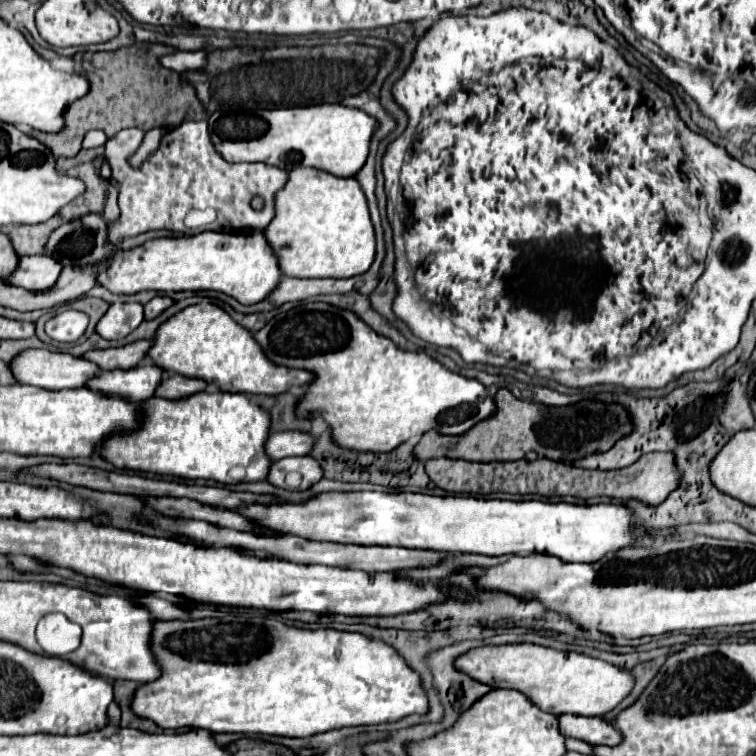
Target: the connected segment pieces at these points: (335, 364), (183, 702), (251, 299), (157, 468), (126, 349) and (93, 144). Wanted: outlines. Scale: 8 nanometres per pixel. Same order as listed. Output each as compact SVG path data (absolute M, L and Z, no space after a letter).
M328 303L300 305L288 313L278 313L272 321L268 321L256 333L256 341L270 361L316 373L316 379L310 383L308 393L298 405L298 415L324 417L340 447L346 449L388 453L400 443L412 437L422 437L428 431L460 435L472 429L472 425L478 421L484 421L496 413L494 397L488 395L486 387L478 379L462 377L426 353L400 349L392 339L368 329L368 325L364 325L364 321L360 321L360 317L348 309L338 309Z
M234 615L218 617L218 619L196 619L196 621L156 621L152 633L152 651L156 653L158 663L162 665L162 677L142 685L132 701L132 711L144 719L152 719L162 729L206 729L210 733L262 733L262 735L280 735L280 737L312 737L318 733L326 733L342 727L358 727L358 725L380 725L380 723L396 723L408 715L426 715L430 711L426 689L422 687L420 673L414 671L406 659L388 643L380 639L370 639L362 633L344 633L336 629L298 629L288 627L276 619L242 619Z
M204 231L190 237L152 239L132 251L118 251L98 283L112 293L154 291L222 291L242 305L264 301L284 279L280 261L268 245L264 233L216 233Z
M202 391L182 401L150 397L142 403L144 421L140 431L110 437L100 455L118 469L134 469L182 479L212 479L224 485L258 483L268 479L272 465L266 453L270 417L246 395Z
M134 341L130 345L116 347L116 349L88 351L84 359L100 365L100 369L132 369L148 357L152 345L154 341Z
M92 130L84 137L82 147L85 149L100 147L106 143L107 139L103 131Z

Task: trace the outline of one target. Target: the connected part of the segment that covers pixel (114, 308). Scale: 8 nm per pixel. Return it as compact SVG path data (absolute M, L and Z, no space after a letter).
M114 303L98 321L96 331L104 339L124 339L144 321L144 307L140 303Z

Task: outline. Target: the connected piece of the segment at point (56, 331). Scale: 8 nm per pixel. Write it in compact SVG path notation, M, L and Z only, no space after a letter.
M68 309L68 311L56 313L46 323L46 335L54 341L60 341L60 343L74 343L84 335L84 331L88 327L88 321L90 319L88 319L86 313Z

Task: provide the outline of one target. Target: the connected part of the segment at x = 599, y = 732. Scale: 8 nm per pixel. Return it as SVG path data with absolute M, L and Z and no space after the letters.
M562 715L558 717L560 731L566 737L576 737L592 745L620 745L622 733L602 717L576 717L576 715Z

